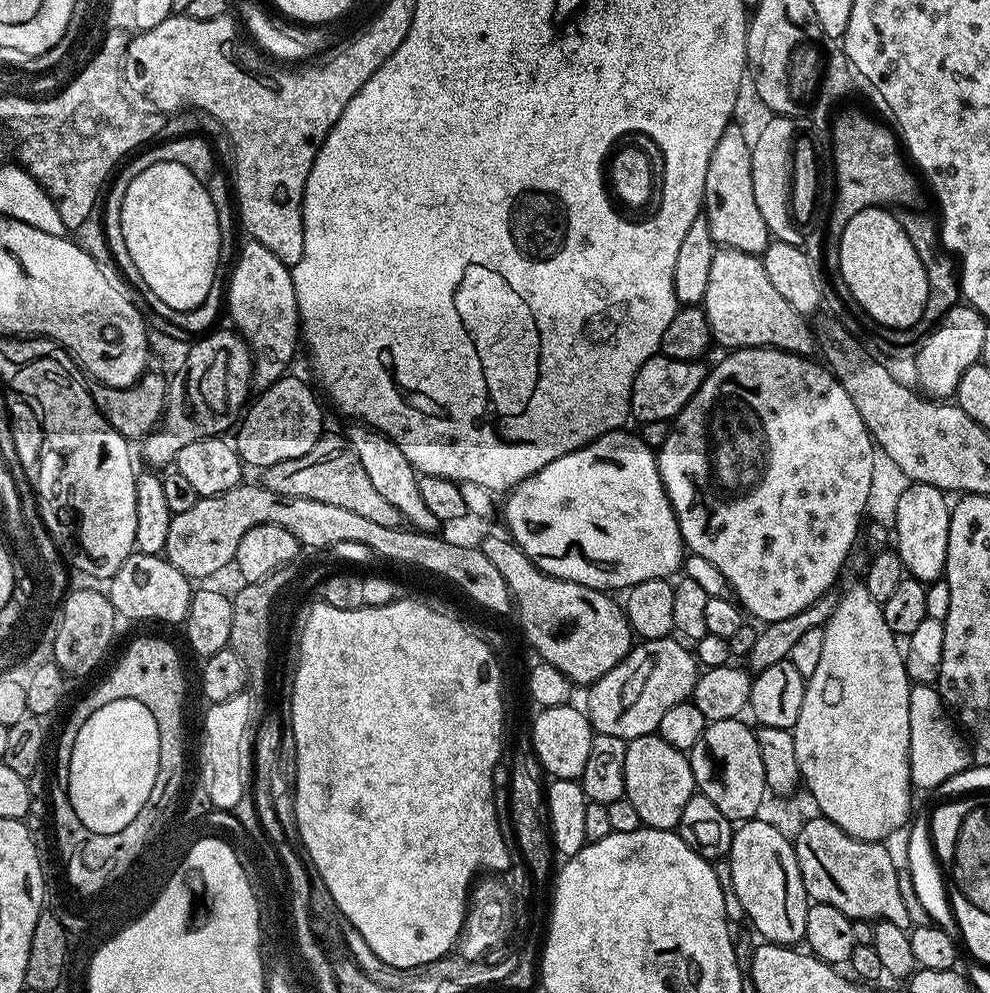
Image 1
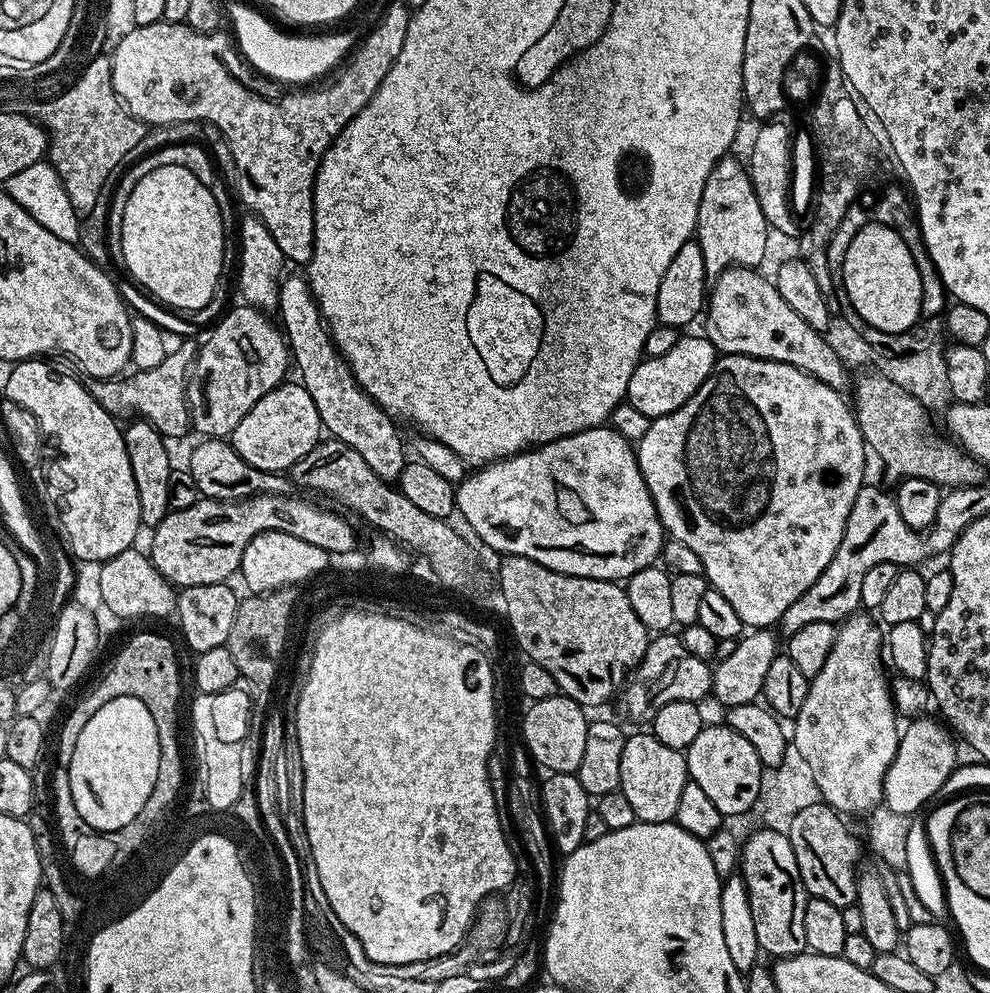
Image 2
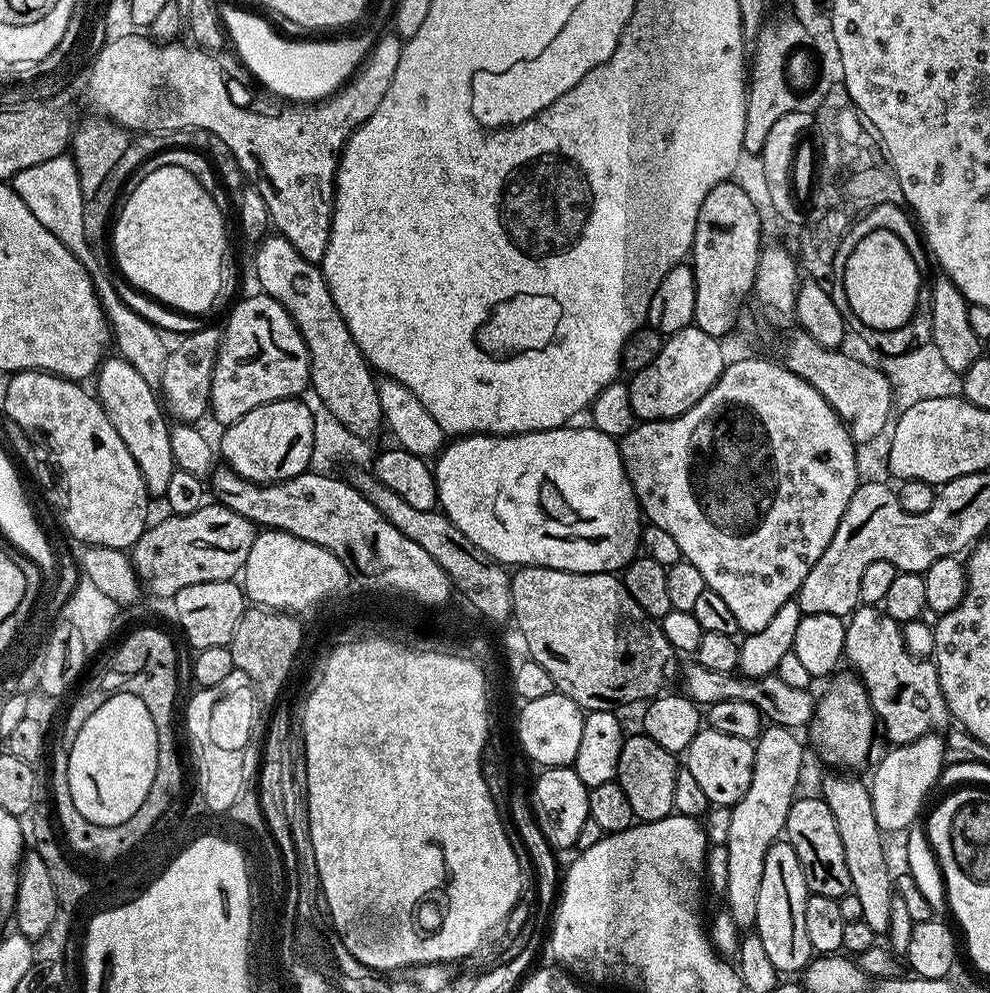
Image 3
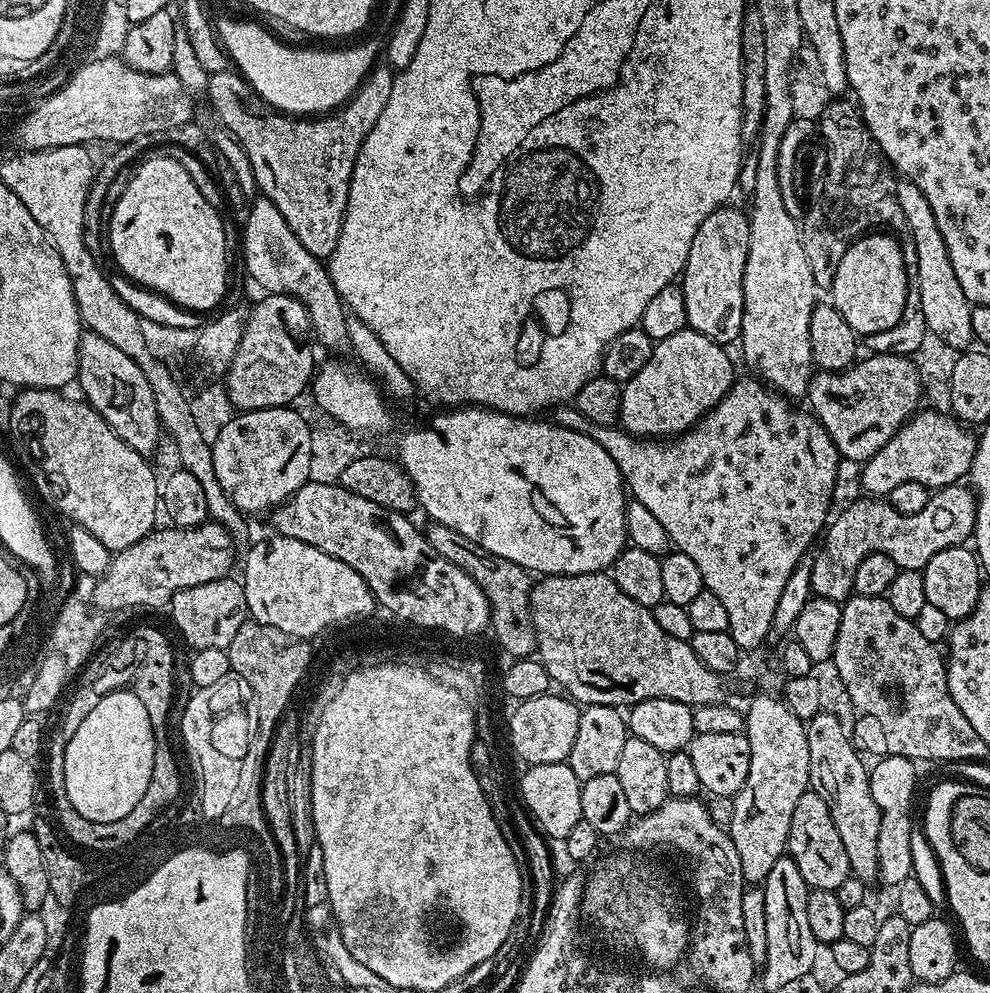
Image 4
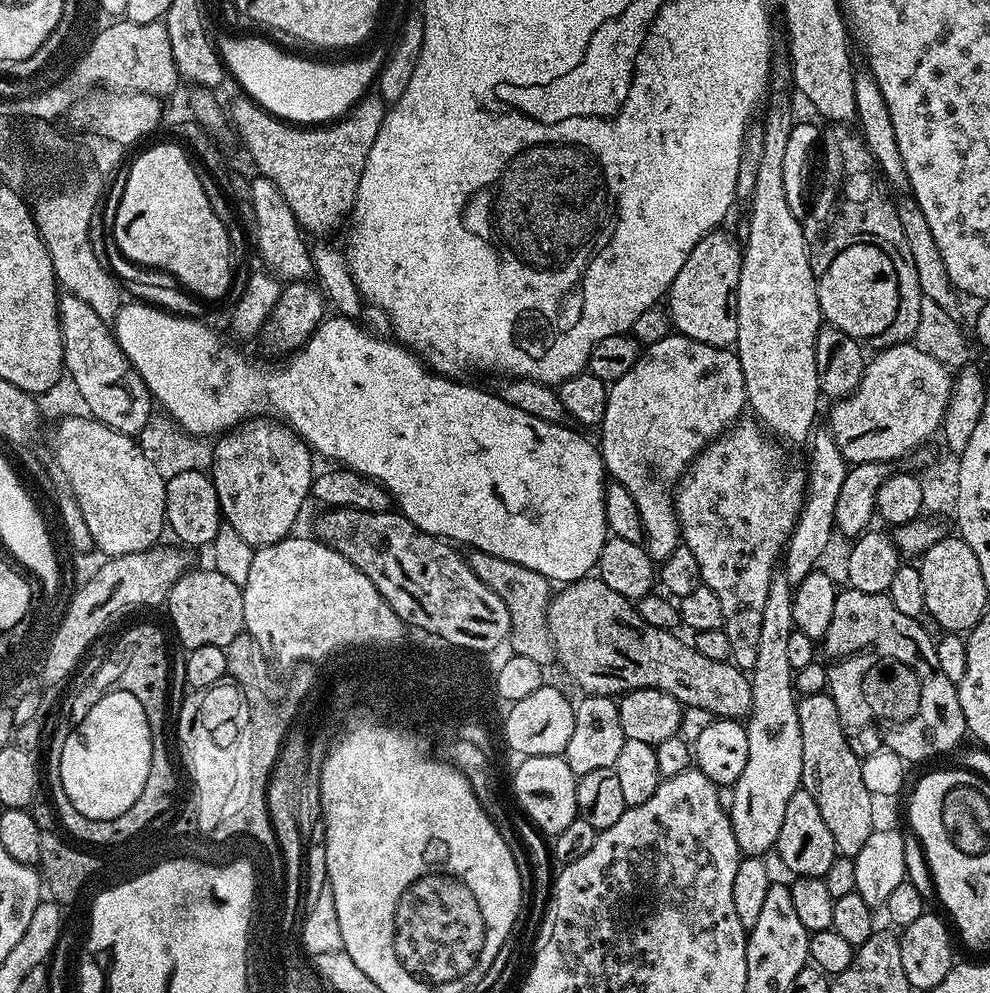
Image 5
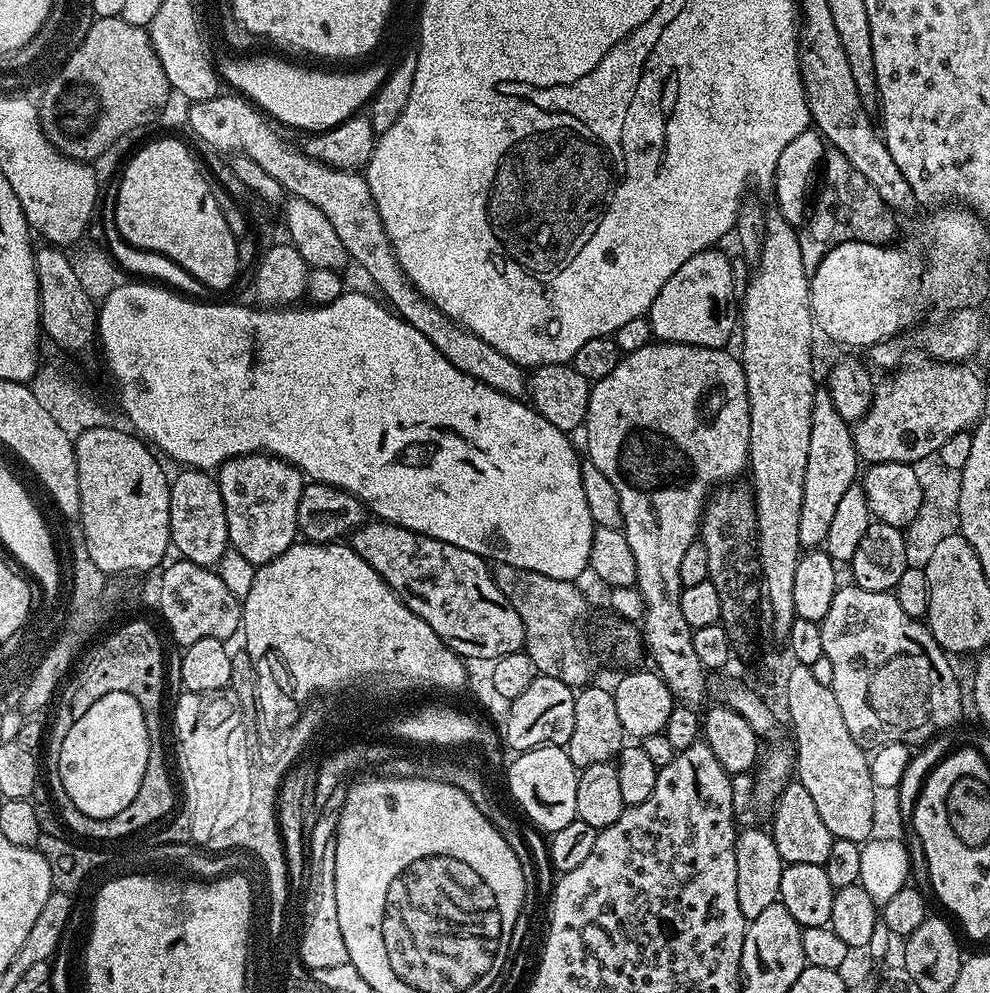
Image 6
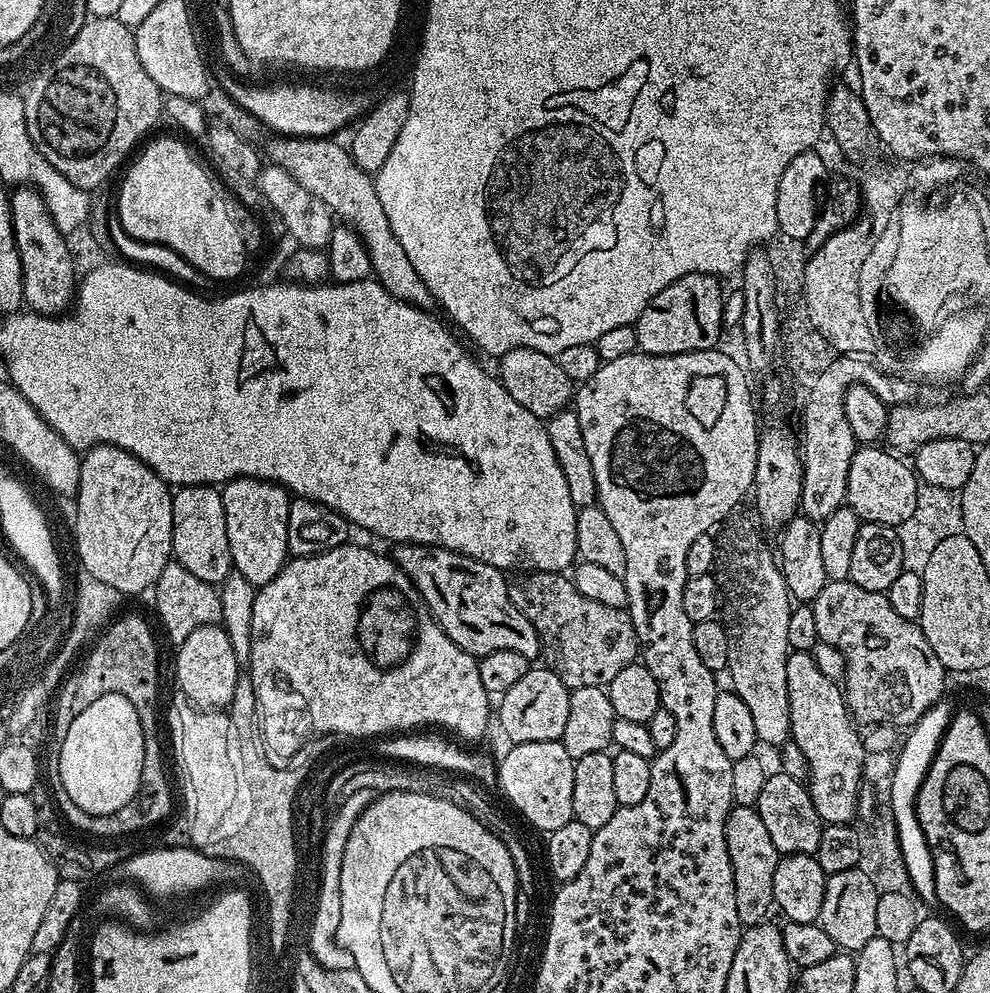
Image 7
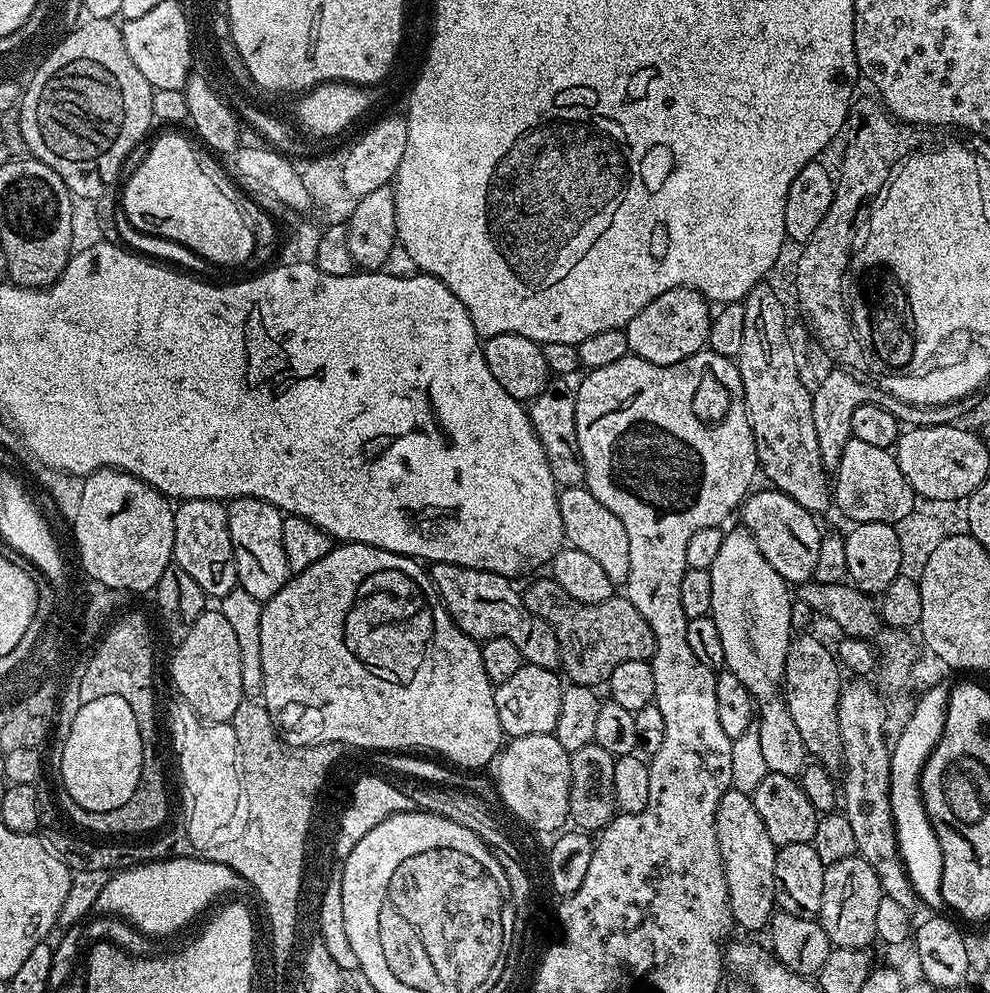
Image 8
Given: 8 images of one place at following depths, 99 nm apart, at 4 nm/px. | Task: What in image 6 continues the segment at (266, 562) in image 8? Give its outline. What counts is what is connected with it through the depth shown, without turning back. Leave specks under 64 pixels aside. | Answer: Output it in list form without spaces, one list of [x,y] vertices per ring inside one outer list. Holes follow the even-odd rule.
[[[252,452],[221,464],[218,479],[222,502],[226,506],[231,551],[259,566],[278,558],[278,554],[297,543],[298,498],[302,498],[306,477],[295,464],[262,452]]]

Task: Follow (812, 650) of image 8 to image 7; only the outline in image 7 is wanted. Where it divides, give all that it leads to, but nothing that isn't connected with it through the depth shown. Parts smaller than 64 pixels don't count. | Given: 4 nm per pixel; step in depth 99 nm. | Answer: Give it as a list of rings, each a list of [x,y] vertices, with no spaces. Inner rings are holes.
[[[789,651],[786,690],[790,698],[790,740],[798,746],[798,750],[802,750],[802,754],[806,754],[806,787],[814,802],[814,810],[818,810],[825,825],[851,825],[858,816],[856,807],[864,780],[866,746],[856,733],[857,725],[848,710],[848,701],[844,699],[844,688],[818,670],[818,662],[814,662],[811,652]]]

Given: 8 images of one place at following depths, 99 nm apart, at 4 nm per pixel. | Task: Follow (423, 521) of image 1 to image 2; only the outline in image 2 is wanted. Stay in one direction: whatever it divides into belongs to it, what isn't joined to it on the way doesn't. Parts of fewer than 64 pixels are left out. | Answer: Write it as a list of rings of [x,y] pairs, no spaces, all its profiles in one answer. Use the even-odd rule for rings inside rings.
[[[285,275],[279,281],[280,293],[277,296],[276,308],[280,312],[278,324],[284,333],[284,339],[288,341],[288,351],[294,361],[294,368],[300,371],[298,376],[299,383],[303,384],[304,389],[314,398],[314,406],[318,406],[318,418],[321,427],[335,440],[346,442],[352,450],[362,454],[370,470],[389,482],[399,481],[402,470],[406,463],[404,456],[404,440],[400,437],[397,421],[384,412],[370,394],[366,394],[360,388],[360,383],[356,381],[356,375],[348,367],[343,356],[336,349],[336,344],[332,340],[332,335],[328,333],[328,325],[324,322],[324,316],[320,312],[320,307],[316,305],[316,299],[312,296],[312,291],[307,279],[303,275]]]

